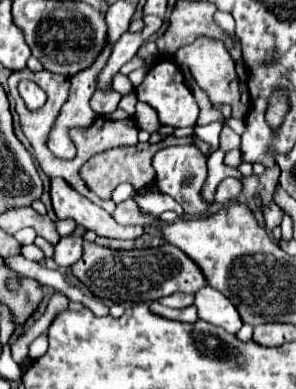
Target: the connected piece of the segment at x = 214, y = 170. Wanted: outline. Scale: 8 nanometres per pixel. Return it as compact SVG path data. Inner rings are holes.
M220 148L216 150L207 160L208 177L202 188L202 197L209 203L214 202L214 194L219 183L227 177L236 177L244 180L236 167L227 166L224 163L225 152Z

